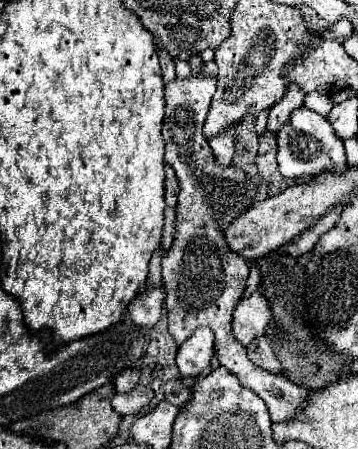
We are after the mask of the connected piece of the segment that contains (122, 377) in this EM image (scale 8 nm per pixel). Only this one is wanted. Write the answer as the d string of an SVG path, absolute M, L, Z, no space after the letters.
M134 368L122 370L122 372L118 374L118 378L116 378L116 392L120 392L120 394L130 392L130 390L138 384L138 376L140 376L140 372L134 370Z

